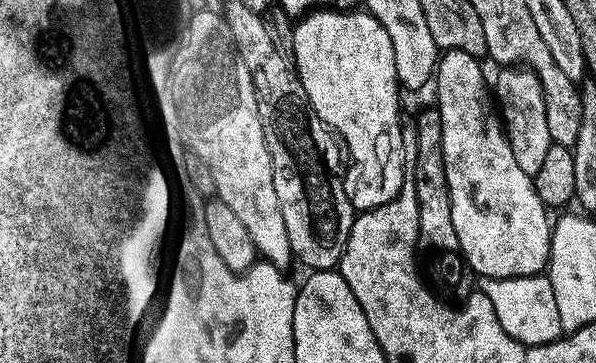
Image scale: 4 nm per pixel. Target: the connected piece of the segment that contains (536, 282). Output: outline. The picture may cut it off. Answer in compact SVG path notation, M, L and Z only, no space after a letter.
M535 274L533 277L479 277L477 287L493 303L494 313L501 327L505 328L511 338L523 345L547 345L562 336L563 327L548 276Z

